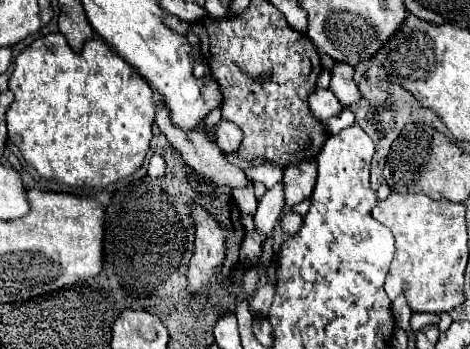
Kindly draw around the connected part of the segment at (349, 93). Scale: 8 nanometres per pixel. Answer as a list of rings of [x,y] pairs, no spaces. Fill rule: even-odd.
[[[336,63],[332,69],[332,81],[330,81],[330,91],[336,95],[336,99],[350,107],[362,99],[362,93],[358,91],[354,79],[352,79],[354,69],[346,63]]]

